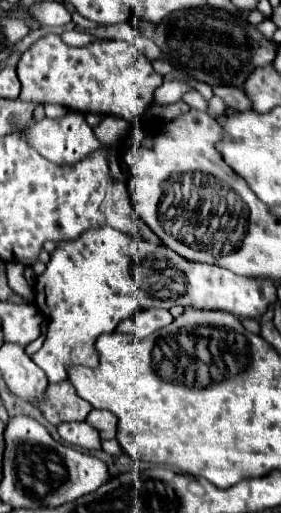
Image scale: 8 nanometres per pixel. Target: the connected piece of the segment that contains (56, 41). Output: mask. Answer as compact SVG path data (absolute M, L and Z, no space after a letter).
M47 35L33 43L17 63L21 99L37 103L57 103L77 113L117 115L130 123L140 122L155 89L163 77L155 73L151 61L127 41L101 39L83 47L69 47L59 35Z

